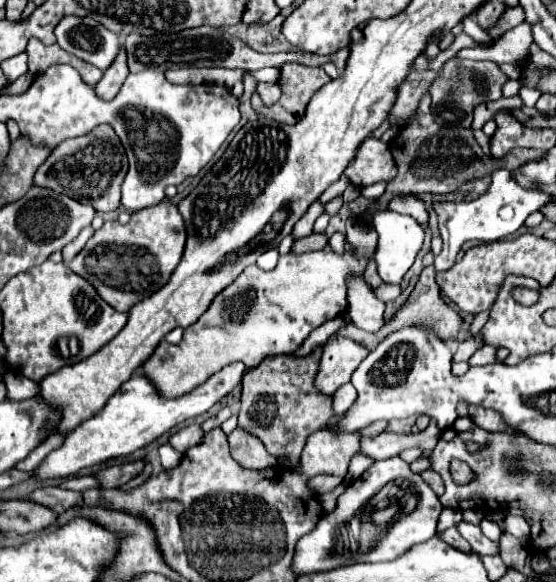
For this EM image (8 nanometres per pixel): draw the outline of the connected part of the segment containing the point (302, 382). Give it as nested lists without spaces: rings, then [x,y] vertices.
[[[316,346],[310,354],[298,358],[290,354],[264,358],[256,368],[244,372],[242,378],[242,408],[238,424],[256,434],[266,450],[274,456],[288,456],[290,468],[294,468],[306,438],[320,430],[332,416],[332,396],[322,394],[316,386],[316,374],[322,358],[322,346]]]

